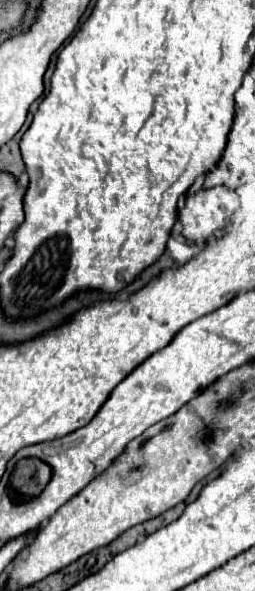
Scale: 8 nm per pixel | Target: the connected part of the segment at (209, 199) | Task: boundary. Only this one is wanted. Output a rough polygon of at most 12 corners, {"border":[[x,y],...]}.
{"border":[[225,185],[187,195],[183,235],[205,241],[225,227],[237,193]]}

